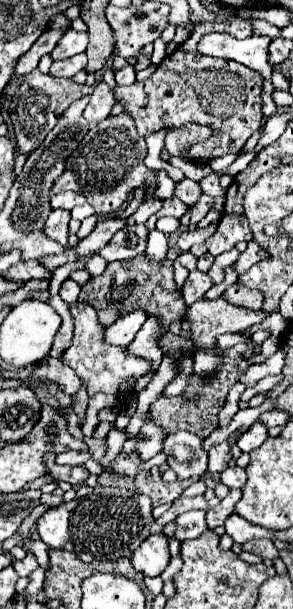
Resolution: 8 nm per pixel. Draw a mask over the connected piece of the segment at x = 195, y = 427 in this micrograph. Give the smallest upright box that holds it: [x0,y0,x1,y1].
[151,331,253,439]

